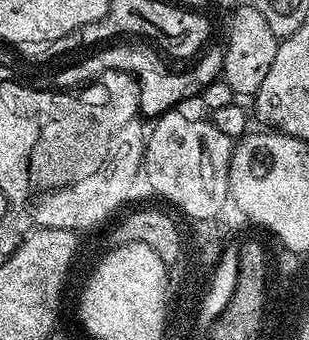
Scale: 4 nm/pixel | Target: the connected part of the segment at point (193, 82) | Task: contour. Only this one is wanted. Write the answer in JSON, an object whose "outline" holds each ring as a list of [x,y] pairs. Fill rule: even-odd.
{"outline":[[[218,44],[214,50],[206,49],[196,59],[197,66],[191,67],[190,70],[172,70],[168,66],[170,63],[156,49],[153,50],[129,50],[125,54],[125,63],[123,63],[124,71],[137,79],[141,93],[140,113],[146,119],[148,119],[147,117],[149,120],[156,119],[158,116],[166,114],[168,110],[185,104],[181,102],[187,101],[188,98],[196,99],[201,90],[207,88],[207,84],[221,78],[221,69],[225,59],[224,45]]]}

